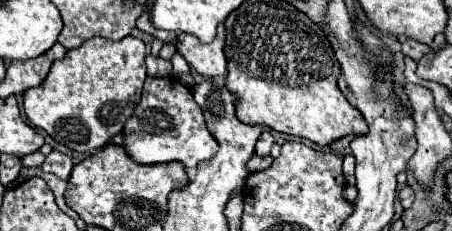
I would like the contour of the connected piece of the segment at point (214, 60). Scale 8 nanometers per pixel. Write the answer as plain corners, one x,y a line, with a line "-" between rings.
224,25
218,27
218,35
212,43
202,43
194,35
178,35
176,49
182,53
182,57
188,61
192,69
196,69
200,75
216,77
226,73
226,57
224,57

